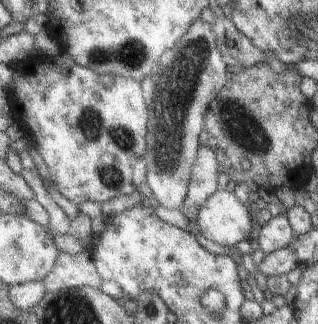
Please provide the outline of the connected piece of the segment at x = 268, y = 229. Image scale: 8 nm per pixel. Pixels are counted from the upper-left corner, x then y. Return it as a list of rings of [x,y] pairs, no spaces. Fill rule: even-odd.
[[[287,212],[271,217],[271,219],[254,235],[257,246],[264,254],[289,246],[295,238],[291,224],[289,224]]]

